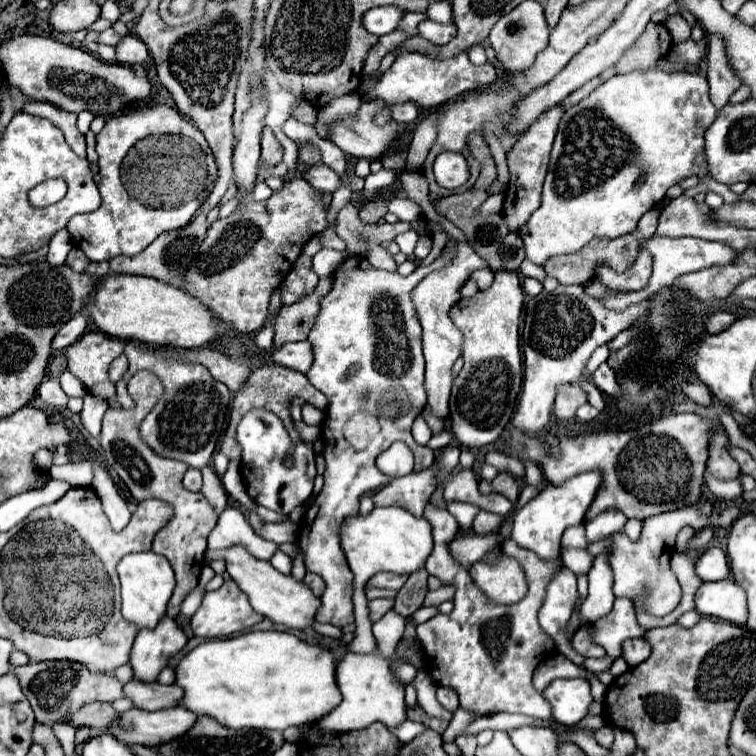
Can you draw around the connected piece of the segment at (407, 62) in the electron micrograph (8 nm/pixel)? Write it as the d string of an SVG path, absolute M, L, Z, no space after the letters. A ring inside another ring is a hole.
M404 52L400 54L390 70L380 78L380 82L370 90L364 100L384 100L386 110L376 116L378 124L386 124L390 120L390 106L392 104L402 104L402 102L414 102L420 108L438 108L446 102L454 102L460 94L476 90L480 86L492 84L496 80L496 68L486 62L482 66L474 66L468 58L466 52L450 58L450 60L430 60L422 54L410 54Z

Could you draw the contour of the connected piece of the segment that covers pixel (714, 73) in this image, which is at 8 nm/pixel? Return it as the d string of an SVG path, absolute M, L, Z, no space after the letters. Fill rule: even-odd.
M710 36L708 40L708 82L710 82L710 100L720 110L728 104L728 98L740 88L738 76L728 64L724 42L718 36Z

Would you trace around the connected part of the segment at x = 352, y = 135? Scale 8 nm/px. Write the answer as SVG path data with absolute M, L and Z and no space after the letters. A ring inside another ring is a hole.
M362 102L356 120L342 120L332 126L330 140L356 158L376 160L384 156L394 148L406 124L390 122L390 126L378 126L374 114L378 114L378 102Z

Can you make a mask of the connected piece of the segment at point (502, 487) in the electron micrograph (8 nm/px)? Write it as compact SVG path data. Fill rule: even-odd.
M498 474L492 480L492 490L502 494L502 496L506 496L510 502L516 502L518 494L520 494L520 482L516 478L508 478L504 474Z

